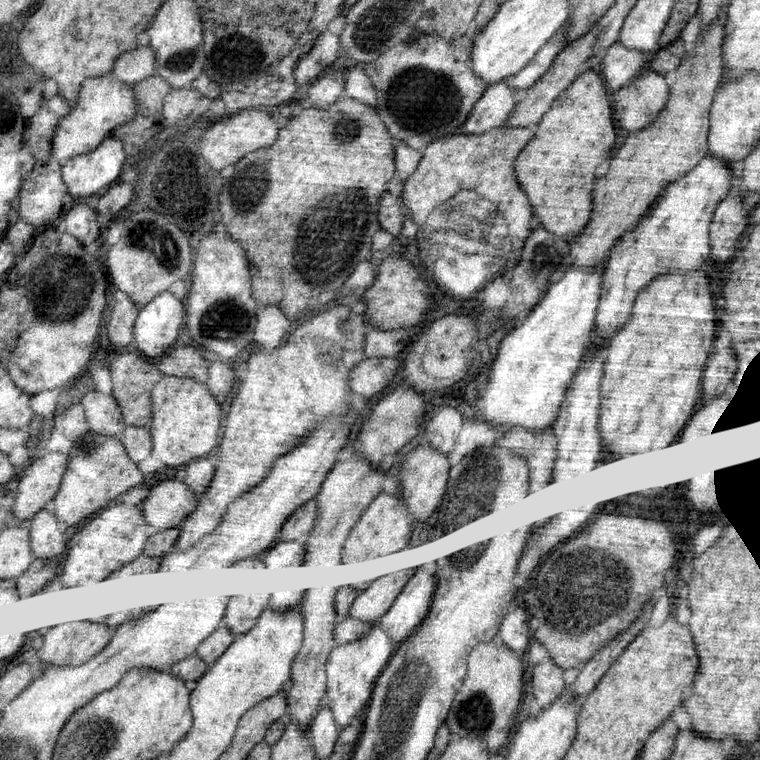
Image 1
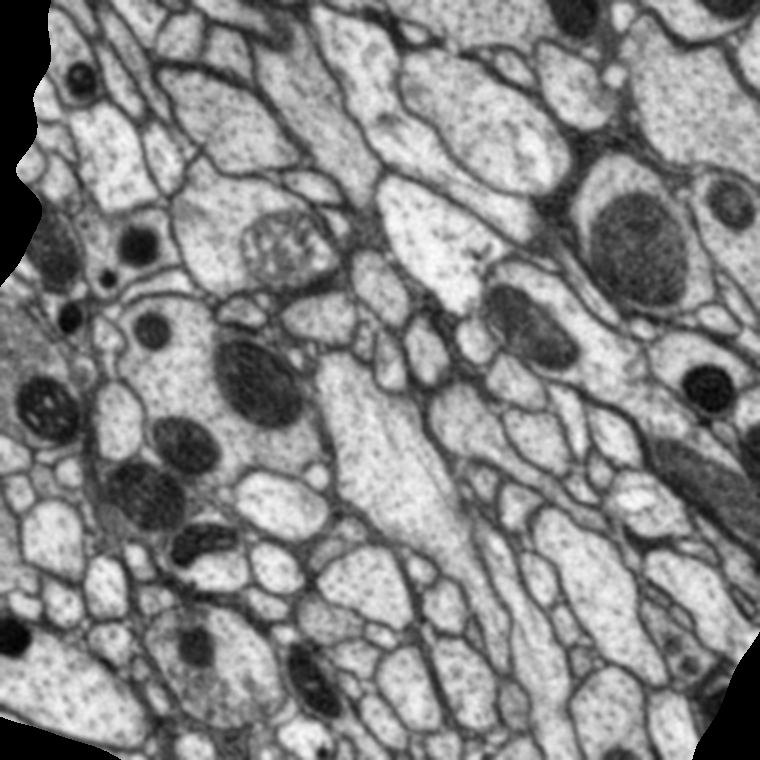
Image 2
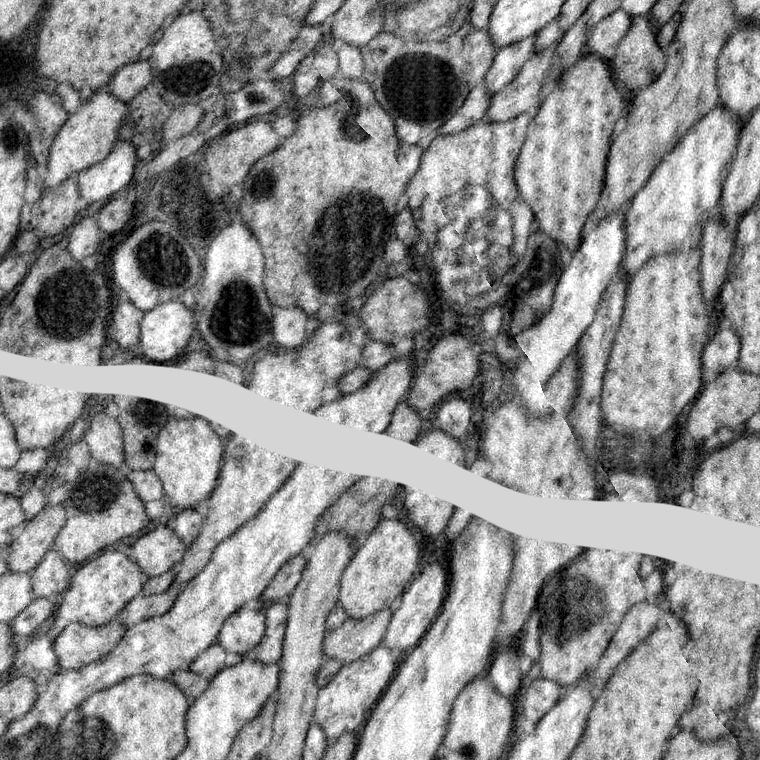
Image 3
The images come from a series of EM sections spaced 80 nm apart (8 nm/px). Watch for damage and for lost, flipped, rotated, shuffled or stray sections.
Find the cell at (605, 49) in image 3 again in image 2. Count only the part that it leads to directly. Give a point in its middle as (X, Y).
(180, 42)

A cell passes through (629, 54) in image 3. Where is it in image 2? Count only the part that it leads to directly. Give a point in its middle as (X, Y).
(227, 52)

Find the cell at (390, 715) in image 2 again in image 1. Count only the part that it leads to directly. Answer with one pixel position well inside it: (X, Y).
(42, 481)

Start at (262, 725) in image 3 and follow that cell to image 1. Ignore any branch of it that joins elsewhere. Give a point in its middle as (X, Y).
(254, 725)

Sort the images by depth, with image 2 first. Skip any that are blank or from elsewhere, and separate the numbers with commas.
2, 1, 3

